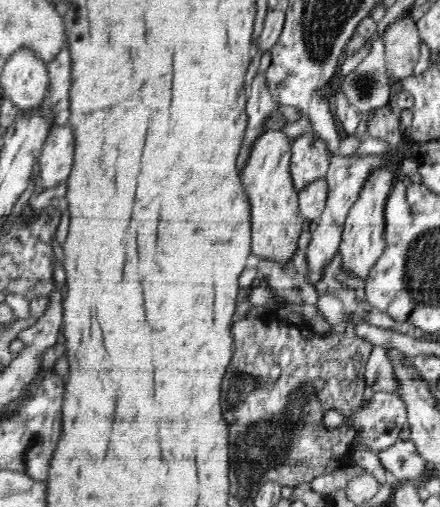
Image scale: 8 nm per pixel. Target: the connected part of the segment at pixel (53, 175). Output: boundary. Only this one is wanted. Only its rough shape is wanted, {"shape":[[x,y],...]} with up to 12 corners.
{"shape":[[70,124],[54,126],[37,161],[47,188],[67,182],[75,137]]}

